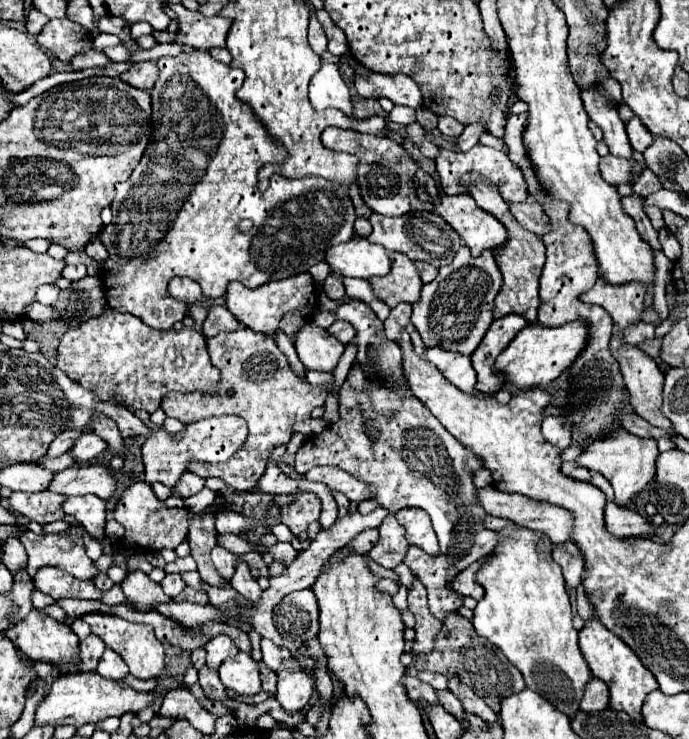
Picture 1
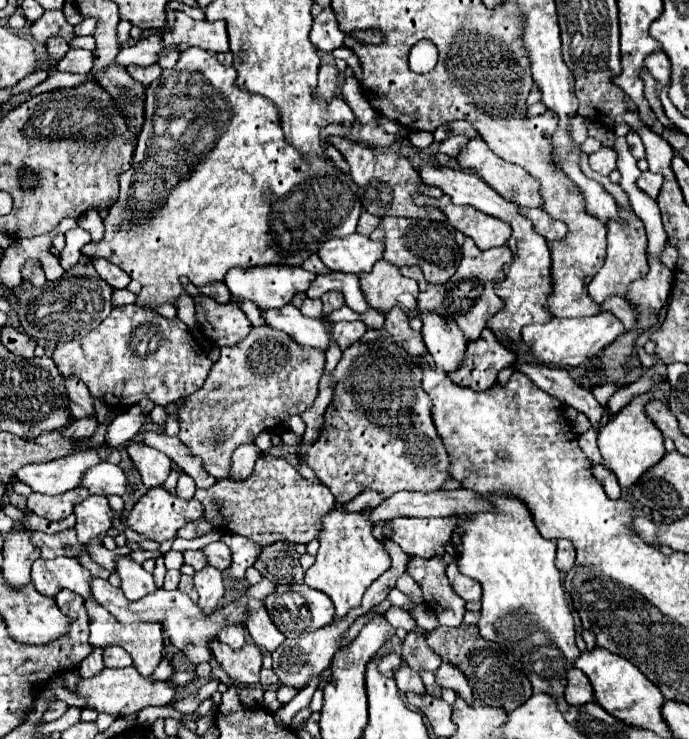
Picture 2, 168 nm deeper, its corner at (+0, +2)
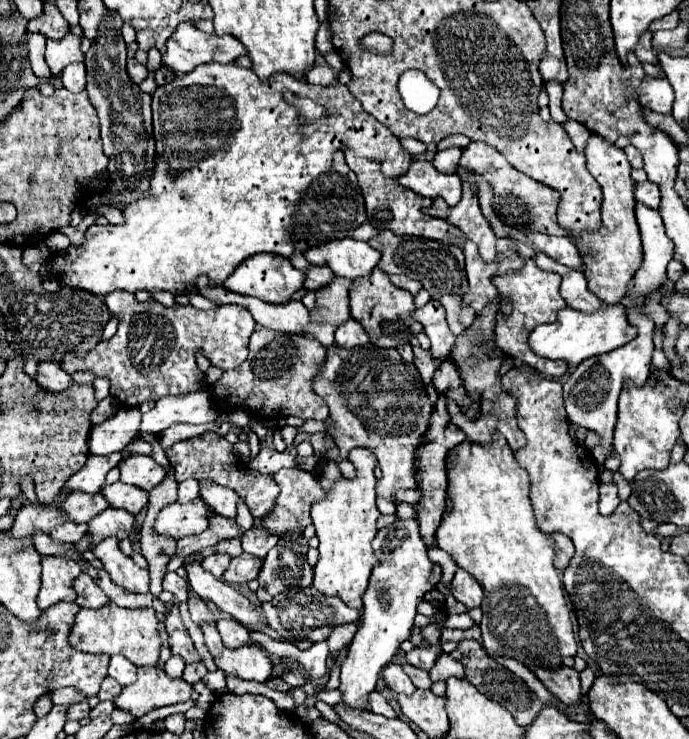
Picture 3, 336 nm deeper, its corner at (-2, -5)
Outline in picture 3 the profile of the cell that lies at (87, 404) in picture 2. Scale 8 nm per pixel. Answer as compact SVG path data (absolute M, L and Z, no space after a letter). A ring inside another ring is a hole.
M42 361L38 363L38 373L34 377L46 391L54 391L54 393L60 393L64 389L70 387L70 381L72 377L62 371L60 363L56 361Z

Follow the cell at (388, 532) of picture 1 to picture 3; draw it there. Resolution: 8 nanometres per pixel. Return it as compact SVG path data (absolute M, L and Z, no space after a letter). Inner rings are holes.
M350 623L350 625L344 625L344 627L336 627L332 631L332 635L328 637L328 645L330 645L330 653L336 653L338 649L350 645L354 633L356 633L356 625L358 623Z

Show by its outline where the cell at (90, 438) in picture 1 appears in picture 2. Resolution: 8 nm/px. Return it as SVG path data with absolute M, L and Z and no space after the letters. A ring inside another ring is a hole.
M132 406L128 412L120 412L106 428L106 446L110 448L118 448L122 446L124 442L132 440L140 426L144 424L144 416L140 414L140 408L138 406Z

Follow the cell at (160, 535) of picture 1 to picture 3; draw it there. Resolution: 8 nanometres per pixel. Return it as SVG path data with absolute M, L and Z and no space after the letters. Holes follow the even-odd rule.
M194 499L190 503L172 503L164 507L156 519L156 533L170 535L174 539L198 535L208 529L208 503L204 499Z

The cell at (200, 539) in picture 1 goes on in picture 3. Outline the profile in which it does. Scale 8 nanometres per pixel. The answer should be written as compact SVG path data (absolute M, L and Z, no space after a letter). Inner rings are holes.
M242 553L240 557L232 559L228 571L224 573L224 581L226 583L248 583L258 577L260 569L262 569L262 559Z

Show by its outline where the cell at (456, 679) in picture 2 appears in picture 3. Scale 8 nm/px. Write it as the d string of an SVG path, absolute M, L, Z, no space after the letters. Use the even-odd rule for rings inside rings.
M440 653L434 667L430 669L430 679L446 681L448 677L464 677L464 667L460 661L452 659L448 653Z

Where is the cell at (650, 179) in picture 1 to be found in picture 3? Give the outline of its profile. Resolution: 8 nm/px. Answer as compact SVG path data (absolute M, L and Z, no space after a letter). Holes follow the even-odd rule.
M638 183L636 185L636 201L644 203L650 209L660 207L660 189L654 183Z

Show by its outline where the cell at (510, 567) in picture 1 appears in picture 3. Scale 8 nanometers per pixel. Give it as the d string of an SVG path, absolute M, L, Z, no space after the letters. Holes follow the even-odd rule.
M494 433L488 445L462 441L446 457L448 475L448 499L452 507L442 515L436 531L436 541L442 551L446 551L458 567L468 571L484 589L482 599L482 641L488 653L498 653L504 657L528 663L528 659L542 661L546 667L560 667L562 657L576 655L576 639L572 631L572 621L568 617L566 599L562 591L562 581L554 569L554 549L546 533L538 529L532 503L528 497L528 473L516 463L512 449L508 447L504 435ZM450 457L456 457L450 461Z

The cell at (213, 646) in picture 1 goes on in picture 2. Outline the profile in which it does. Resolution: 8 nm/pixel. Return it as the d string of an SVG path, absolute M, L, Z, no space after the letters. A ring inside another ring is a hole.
M230 626L218 634L218 640L222 640L222 644L228 644L234 650L240 650L246 644L246 632L242 626Z

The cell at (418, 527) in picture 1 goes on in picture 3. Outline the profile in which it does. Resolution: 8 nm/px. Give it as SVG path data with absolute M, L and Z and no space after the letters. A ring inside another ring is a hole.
M396 519L392 525L380 529L372 541L372 547L380 563L372 571L370 585L364 593L364 609L358 631L348 647L348 657L342 661L340 673L342 703L360 711L366 709L366 695L376 689L376 679L382 667L390 663L400 643L410 639L416 605L424 599L428 591L436 587L442 577L440 565L434 565L428 559L426 545L420 539L418 523L414 519Z

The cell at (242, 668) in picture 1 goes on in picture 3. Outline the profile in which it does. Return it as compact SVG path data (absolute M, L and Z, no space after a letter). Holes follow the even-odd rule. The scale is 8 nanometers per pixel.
M202 625L202 633L206 639L206 647L214 657L214 663L226 675L236 675L258 683L264 683L268 679L272 671L272 661L266 655L264 647L256 643L248 643L238 649L228 649L222 645L216 625Z

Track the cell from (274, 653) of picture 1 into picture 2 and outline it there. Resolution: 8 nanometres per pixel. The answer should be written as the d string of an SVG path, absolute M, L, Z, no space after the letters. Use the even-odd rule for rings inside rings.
M258 600L250 604L250 620L246 620L246 628L254 644L266 652L274 652L286 640L286 636L270 620L264 604L258 604Z

